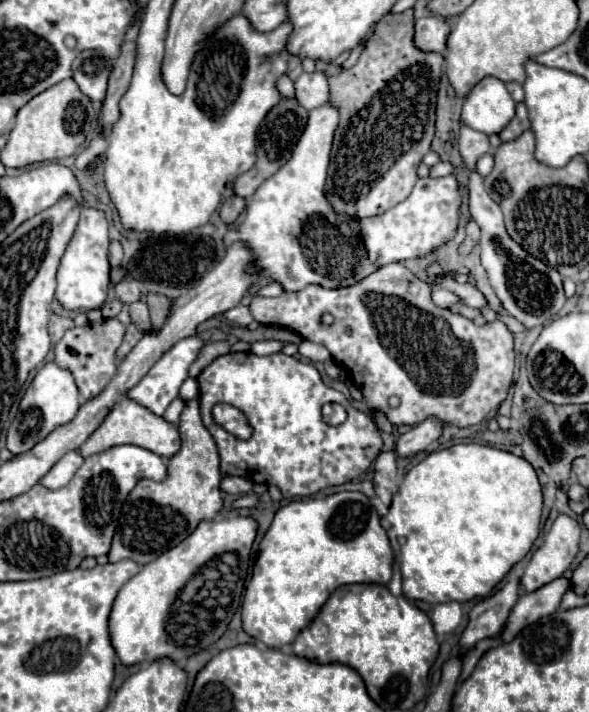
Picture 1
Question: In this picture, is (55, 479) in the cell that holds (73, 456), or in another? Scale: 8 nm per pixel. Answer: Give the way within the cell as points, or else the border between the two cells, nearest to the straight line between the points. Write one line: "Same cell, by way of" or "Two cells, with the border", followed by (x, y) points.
Same cell, by way of (65, 467)

